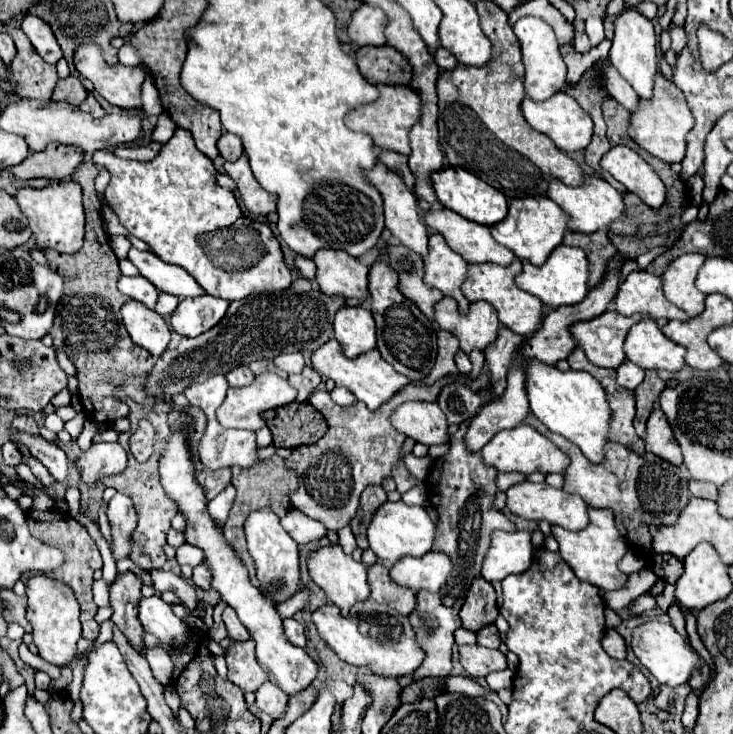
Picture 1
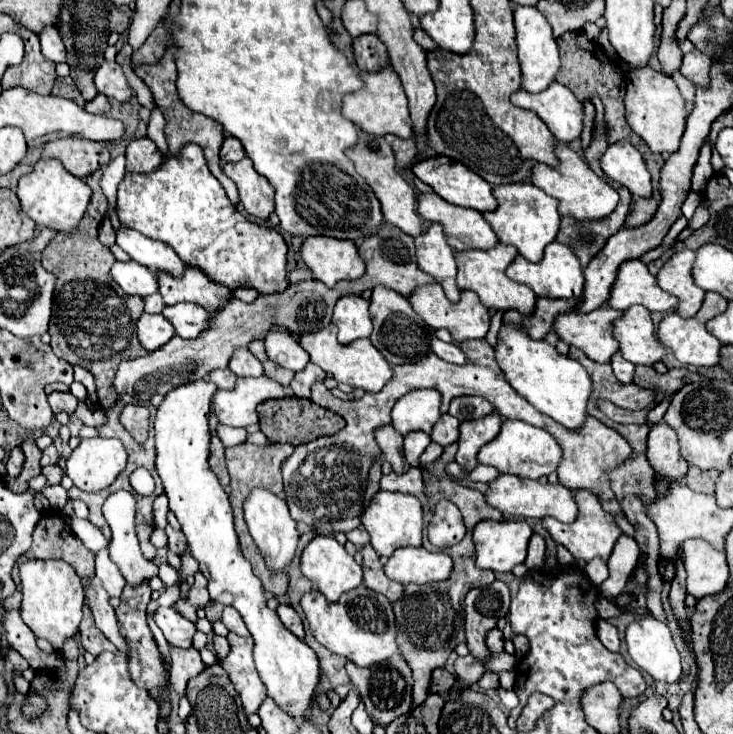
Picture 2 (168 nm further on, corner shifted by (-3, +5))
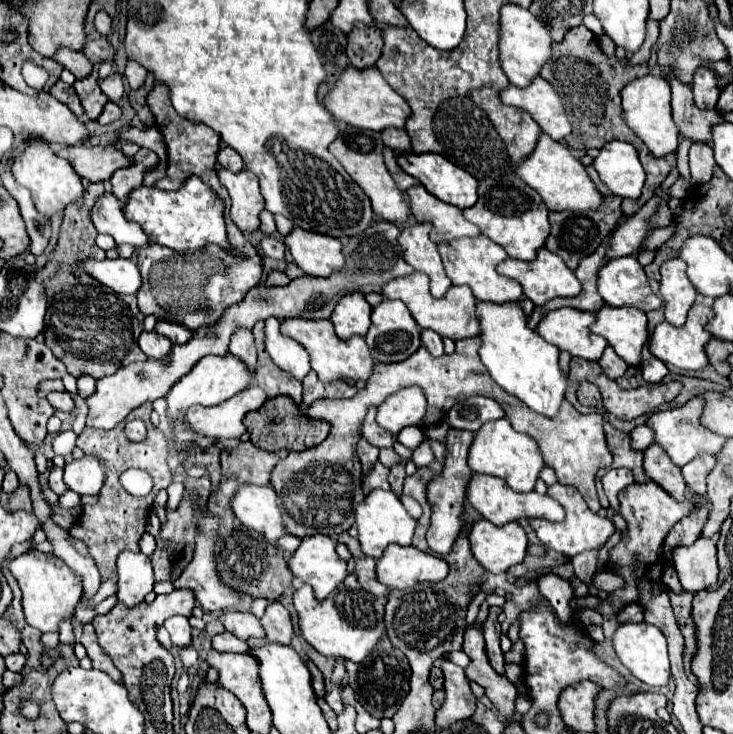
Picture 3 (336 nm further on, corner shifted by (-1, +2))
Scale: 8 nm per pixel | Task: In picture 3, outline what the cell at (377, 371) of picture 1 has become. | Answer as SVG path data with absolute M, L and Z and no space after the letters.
M289 318L281 322L281 332L293 340L297 340L311 356L311 366L317 372L321 382L367 382L369 376L373 376L373 356L369 346L365 344L365 338L353 336L349 340L339 340L333 324L329 320L303 320L303 318Z

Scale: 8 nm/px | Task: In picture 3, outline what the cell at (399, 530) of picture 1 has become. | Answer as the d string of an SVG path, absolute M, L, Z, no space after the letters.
M373 490L365 502L361 502L357 508L355 508L355 518L357 518L357 530L359 530L359 542L361 542L361 550L379 560L383 550L389 546L389 544L399 544L399 546L411 546L411 540L413 540L413 532L415 532L415 526L417 526L417 520L409 516L409 512L403 508L401 500L389 490Z

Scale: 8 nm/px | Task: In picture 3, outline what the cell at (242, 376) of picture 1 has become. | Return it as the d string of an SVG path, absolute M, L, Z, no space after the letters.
M237 330L231 336L231 344L229 344L229 352L237 358L241 358L241 362L245 362L245 366L253 372L255 370L255 344L253 344L253 334L251 330Z

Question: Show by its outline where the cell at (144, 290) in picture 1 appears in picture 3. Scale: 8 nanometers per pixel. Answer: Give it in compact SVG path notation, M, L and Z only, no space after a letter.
M105 258L101 262L85 260L79 266L117 294L137 294L143 282L137 262L129 258L117 258L117 260Z

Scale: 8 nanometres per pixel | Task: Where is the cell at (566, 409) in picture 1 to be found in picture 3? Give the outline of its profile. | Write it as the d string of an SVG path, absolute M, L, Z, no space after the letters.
M479 302L477 316L481 322L481 348L479 356L491 378L511 396L523 400L531 410L553 418L557 416L565 392L569 388L569 372L559 364L559 348L543 340L537 332L529 330L525 324L525 314L519 304L493 304Z

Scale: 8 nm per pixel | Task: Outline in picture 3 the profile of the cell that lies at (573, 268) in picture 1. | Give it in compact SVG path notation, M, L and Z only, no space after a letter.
M545 246L541 250L537 250L537 258L531 260L531 262L523 262L523 260L515 260L515 258L507 258L503 260L499 266L497 266L497 272L501 276L507 276L507 278L513 278L517 280L521 286L523 286L523 292L525 296L541 306L545 302L549 302L551 298L573 298L581 292L581 282L577 282L577 276L573 270L569 270L563 262L563 258L559 258L557 254L549 252Z

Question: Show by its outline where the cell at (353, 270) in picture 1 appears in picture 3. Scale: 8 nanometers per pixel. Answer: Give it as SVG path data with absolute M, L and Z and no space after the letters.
M293 228L285 244L295 264L309 276L329 276L345 266L343 244L333 236Z

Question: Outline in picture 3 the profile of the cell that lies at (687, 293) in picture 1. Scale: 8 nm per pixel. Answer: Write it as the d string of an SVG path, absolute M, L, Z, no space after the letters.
M681 258L667 260L661 266L661 296L665 300L665 320L673 326L683 326L687 312L695 302L697 290L685 274L685 262Z

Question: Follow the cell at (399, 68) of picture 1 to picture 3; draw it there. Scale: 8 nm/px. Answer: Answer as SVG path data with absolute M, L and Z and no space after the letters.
M357 24L347 36L347 42L347 56L355 68L365 70L369 66L375 66L383 48L381 32L375 26Z

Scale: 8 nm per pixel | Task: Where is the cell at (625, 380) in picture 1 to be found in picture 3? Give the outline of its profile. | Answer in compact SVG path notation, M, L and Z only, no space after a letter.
M611 346L603 352L599 364L601 364L601 368L605 370L605 374L607 374L611 380L621 378L621 376L625 374L625 370L627 370L627 364L625 364L625 362L623 362L615 352L613 352Z

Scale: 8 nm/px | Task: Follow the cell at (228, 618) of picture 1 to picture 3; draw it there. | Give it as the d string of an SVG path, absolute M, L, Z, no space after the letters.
M227 612L223 620L225 630L235 634L241 640L247 638L263 638L265 630L259 624L259 618L255 618L251 612Z

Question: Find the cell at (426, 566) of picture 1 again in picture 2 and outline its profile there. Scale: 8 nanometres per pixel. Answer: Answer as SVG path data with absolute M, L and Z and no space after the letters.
M403 547L385 563L385 573L403 585L433 583L449 577L453 561L445 553L431 553L425 547Z

